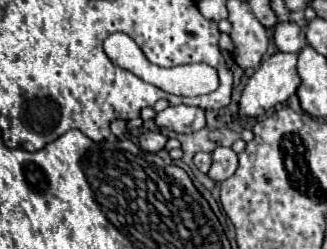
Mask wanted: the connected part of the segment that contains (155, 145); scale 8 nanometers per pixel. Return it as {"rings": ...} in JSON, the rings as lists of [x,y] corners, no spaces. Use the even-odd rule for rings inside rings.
{"rings":[[[160,131],[142,133],[138,139],[140,139],[140,147],[146,149],[148,153],[158,153],[158,151],[162,151],[164,145],[166,145],[166,141],[168,141],[168,137],[166,137],[164,133],[160,133]]]}

